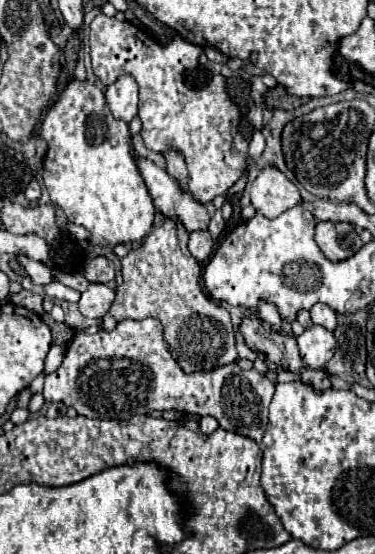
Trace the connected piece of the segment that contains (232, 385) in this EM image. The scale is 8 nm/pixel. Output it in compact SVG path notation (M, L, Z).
M155 317L143 321L123 319L113 331L103 329L95 335L85 329L73 329L73 341L67 347L65 359L55 373L45 377L43 389L43 397L49 403L61 401L85 417L127 421L133 415L149 415L153 411L187 411L211 415L219 421L221 429L257 443L261 443L267 427L273 393L275 385L263 373L257 369L245 371L235 363L211 371L185 373L173 359L163 337L163 325Z

